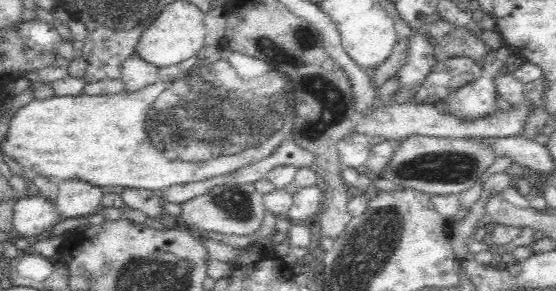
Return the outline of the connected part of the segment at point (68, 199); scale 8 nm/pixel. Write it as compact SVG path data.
M83 177L66 178L56 181L58 196L56 208L65 218L82 217L99 211L103 188Z

